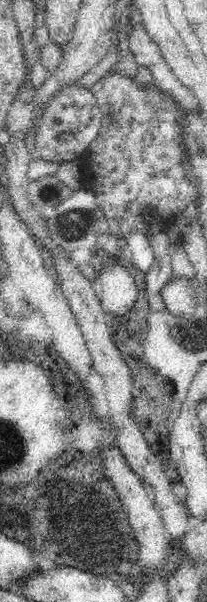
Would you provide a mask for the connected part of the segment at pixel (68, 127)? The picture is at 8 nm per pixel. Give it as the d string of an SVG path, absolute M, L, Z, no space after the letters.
M77 82L68 83L44 109L39 116L35 115L34 136L31 137L32 152L37 157L51 163L69 163L78 161L88 151L93 139L101 127L102 113L99 102L91 88L79 86Z

